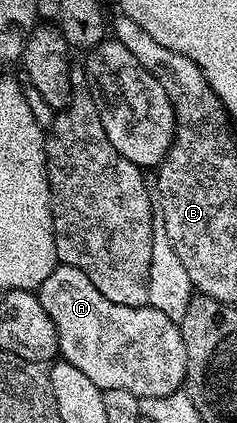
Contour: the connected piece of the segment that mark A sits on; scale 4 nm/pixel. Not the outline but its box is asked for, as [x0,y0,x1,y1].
[38,264,186,398]

